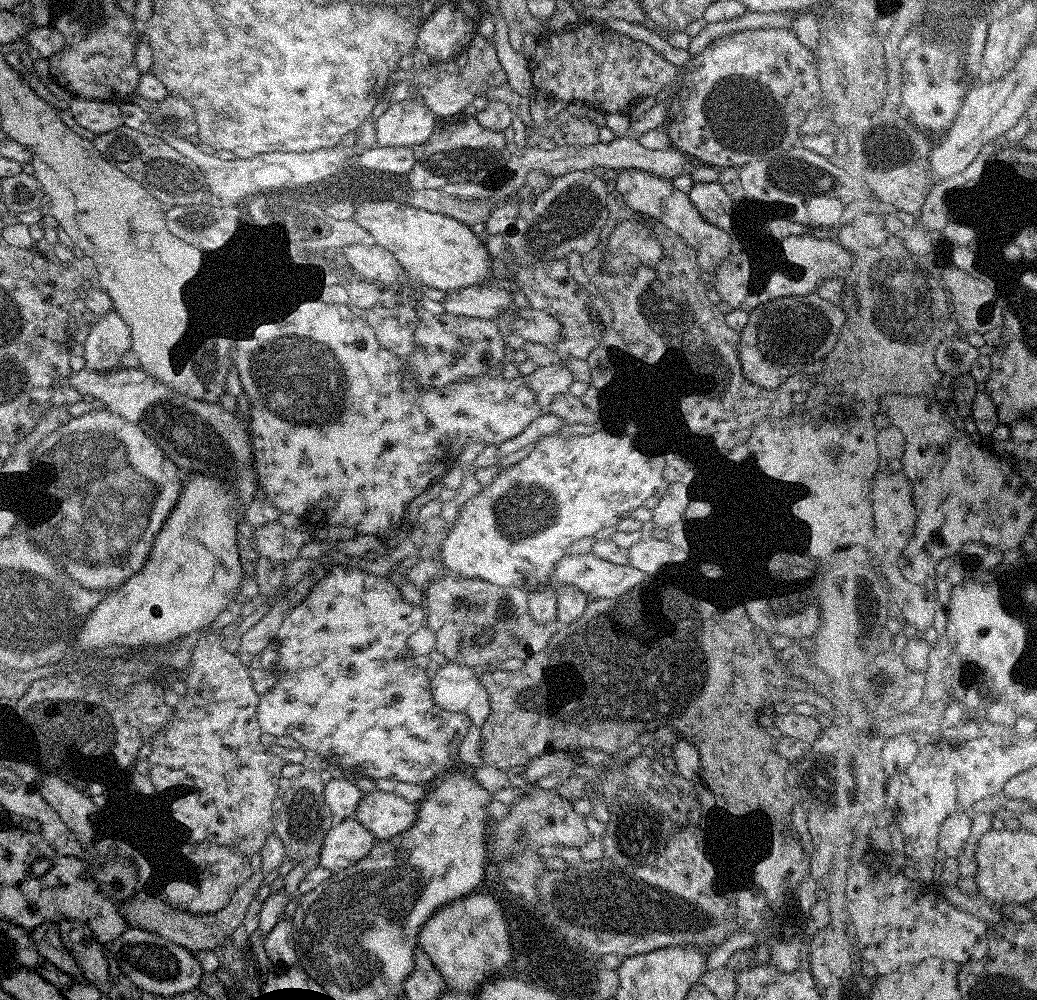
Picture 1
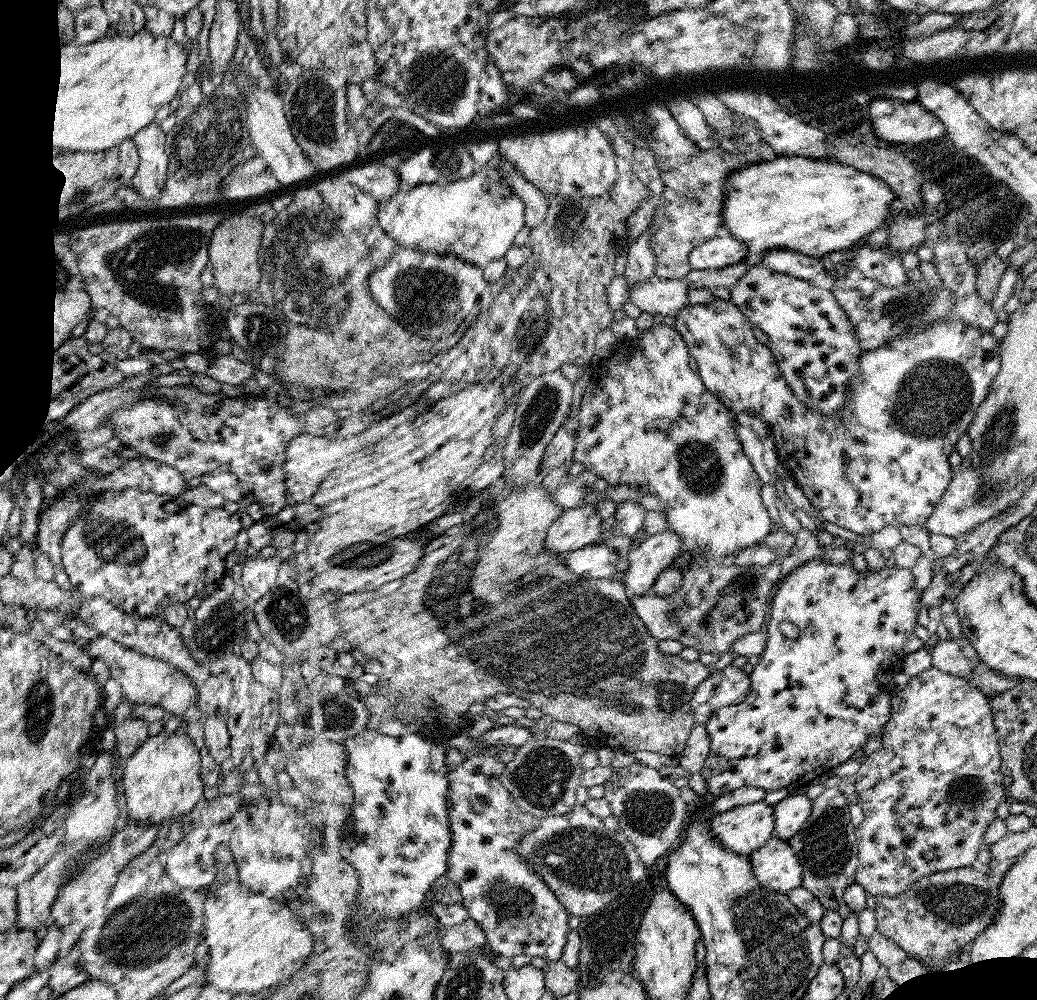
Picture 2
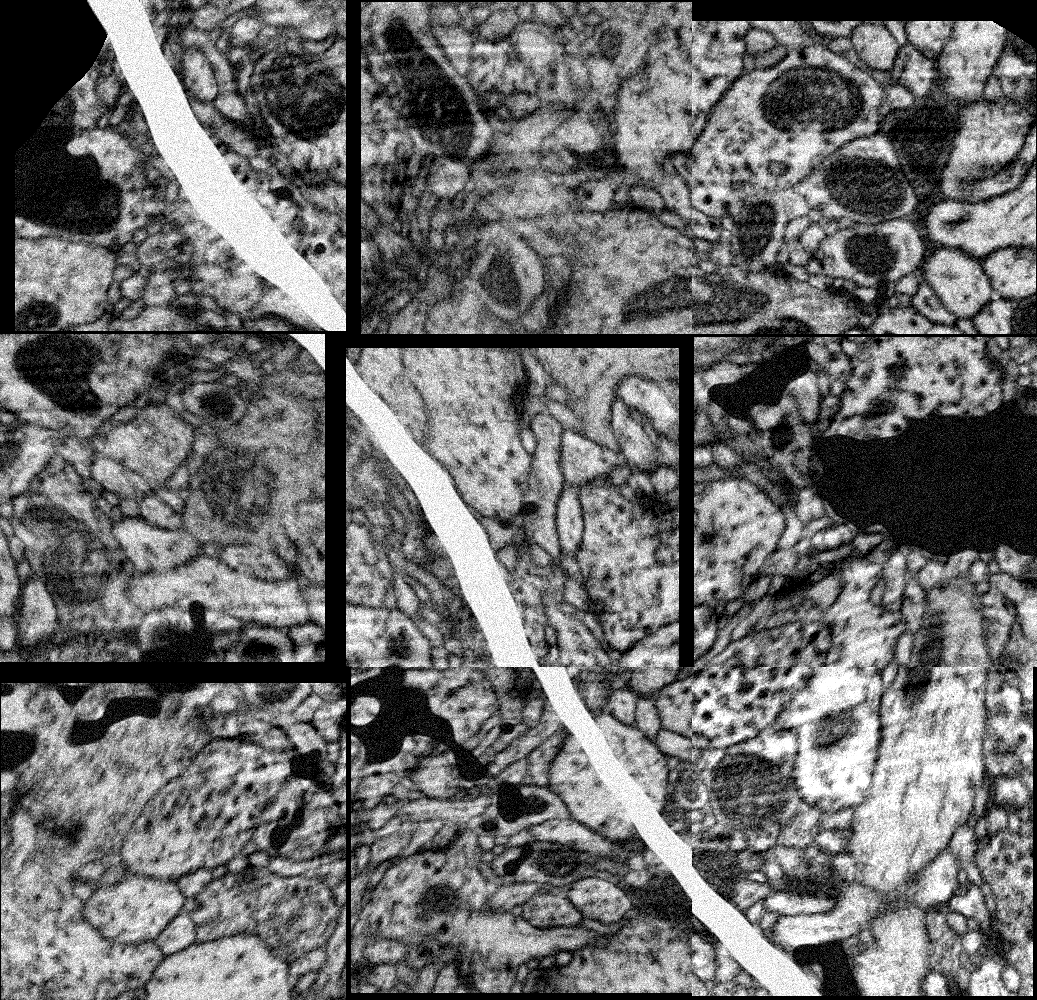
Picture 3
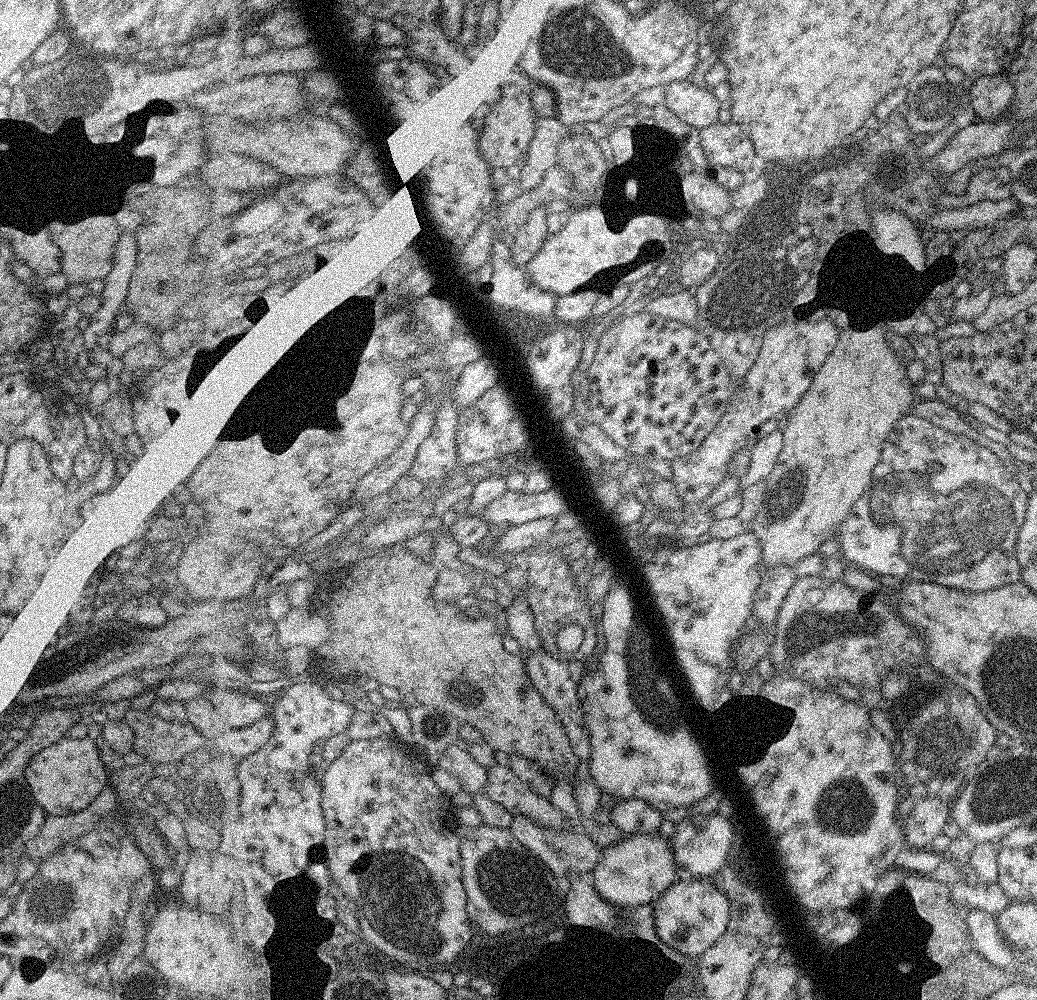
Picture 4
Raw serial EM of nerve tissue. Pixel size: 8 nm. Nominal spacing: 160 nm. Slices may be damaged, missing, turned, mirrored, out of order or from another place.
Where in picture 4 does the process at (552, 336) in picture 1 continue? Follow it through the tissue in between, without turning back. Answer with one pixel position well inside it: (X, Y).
(579, 306)

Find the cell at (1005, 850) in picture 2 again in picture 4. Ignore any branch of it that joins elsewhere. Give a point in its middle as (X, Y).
(930, 818)

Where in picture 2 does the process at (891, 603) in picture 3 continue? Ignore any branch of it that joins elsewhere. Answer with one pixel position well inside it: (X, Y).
(949, 578)

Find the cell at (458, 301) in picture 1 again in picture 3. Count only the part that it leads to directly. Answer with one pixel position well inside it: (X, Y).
(674, 745)

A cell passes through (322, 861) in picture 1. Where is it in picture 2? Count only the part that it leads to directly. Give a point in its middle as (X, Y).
(776, 866)

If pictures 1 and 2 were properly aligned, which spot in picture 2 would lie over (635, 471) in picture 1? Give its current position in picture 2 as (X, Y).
(599, 417)

